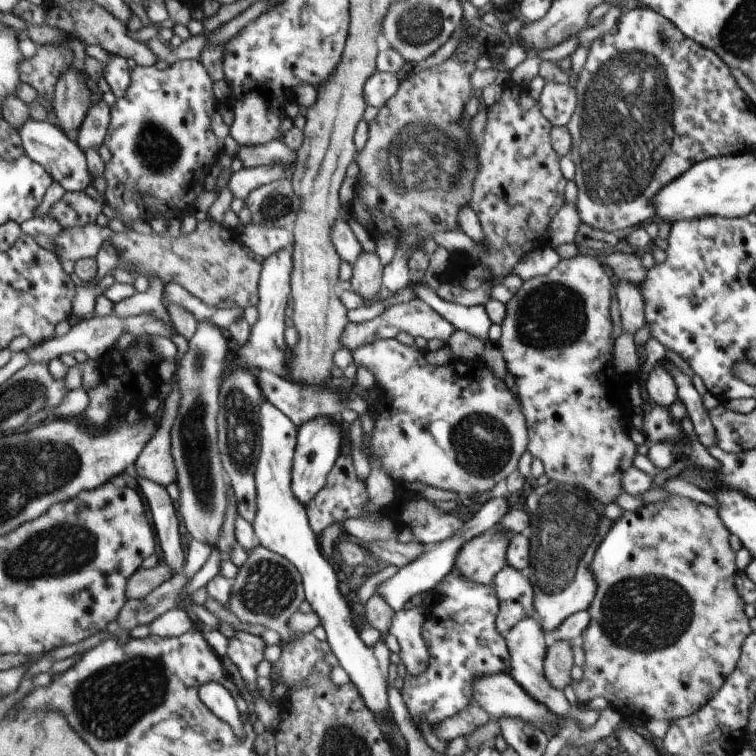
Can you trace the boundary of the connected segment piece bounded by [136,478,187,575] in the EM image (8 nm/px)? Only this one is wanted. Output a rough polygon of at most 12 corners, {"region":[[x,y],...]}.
{"region":[[136,479],[149,502],[153,526],[176,575],[187,553],[181,522],[167,488]]}

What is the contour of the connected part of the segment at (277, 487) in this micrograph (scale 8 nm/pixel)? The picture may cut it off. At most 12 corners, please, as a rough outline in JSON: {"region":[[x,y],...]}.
{"region":[[261,403],[256,543],[299,571],[330,652],[385,738],[389,649],[359,639],[292,493],[295,424]]}

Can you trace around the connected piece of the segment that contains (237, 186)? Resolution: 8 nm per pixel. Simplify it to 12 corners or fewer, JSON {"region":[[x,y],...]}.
{"region":[[271,165],[231,175],[228,185],[245,202],[256,188],[291,179],[285,167]]}

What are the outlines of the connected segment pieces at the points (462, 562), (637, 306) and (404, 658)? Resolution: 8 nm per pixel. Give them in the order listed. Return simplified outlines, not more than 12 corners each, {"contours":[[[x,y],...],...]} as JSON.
{"contours":[[[497,527],[461,545],[452,568],[489,585],[509,540]],[[619,279],[616,318],[621,333],[644,325],[636,283]],[[422,608],[394,611],[388,630],[411,676],[424,673],[429,653]]]}

